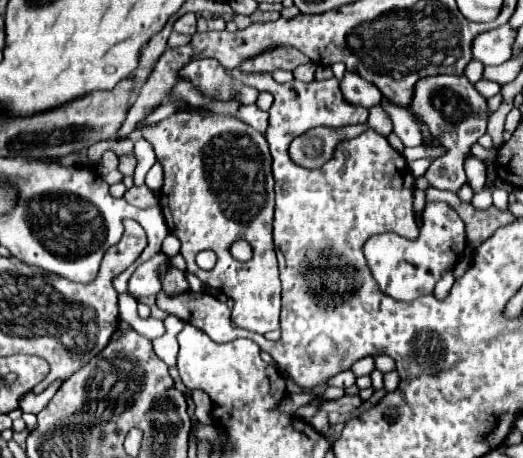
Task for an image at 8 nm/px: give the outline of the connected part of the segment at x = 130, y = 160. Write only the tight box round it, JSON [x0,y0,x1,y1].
[119,154,137,174]

